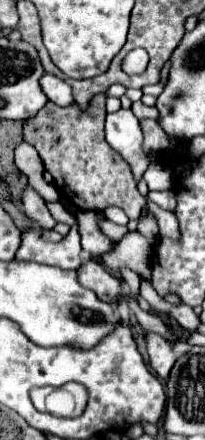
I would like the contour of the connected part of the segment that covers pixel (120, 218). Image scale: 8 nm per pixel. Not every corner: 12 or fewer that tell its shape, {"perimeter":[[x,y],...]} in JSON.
{"perimeter":[[105,207],[103,217],[127,225],[129,217],[119,207]]}

